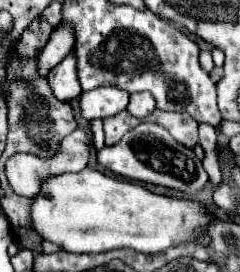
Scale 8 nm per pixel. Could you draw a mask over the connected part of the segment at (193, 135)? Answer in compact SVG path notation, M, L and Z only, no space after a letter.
M155 109L143 121L151 121L165 127L171 133L171 137L181 145L193 147L197 143L197 123L193 117L187 117L187 113L167 113L167 111Z

